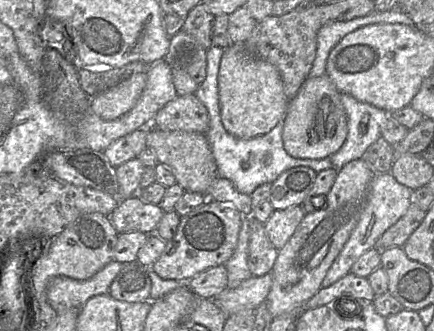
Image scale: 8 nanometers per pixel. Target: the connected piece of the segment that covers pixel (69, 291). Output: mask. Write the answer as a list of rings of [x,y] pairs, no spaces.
[[[112,260],[86,280],[56,276],[46,288],[48,302],[57,312],[81,309],[91,297],[109,293],[109,287],[122,267],[122,262]]]

